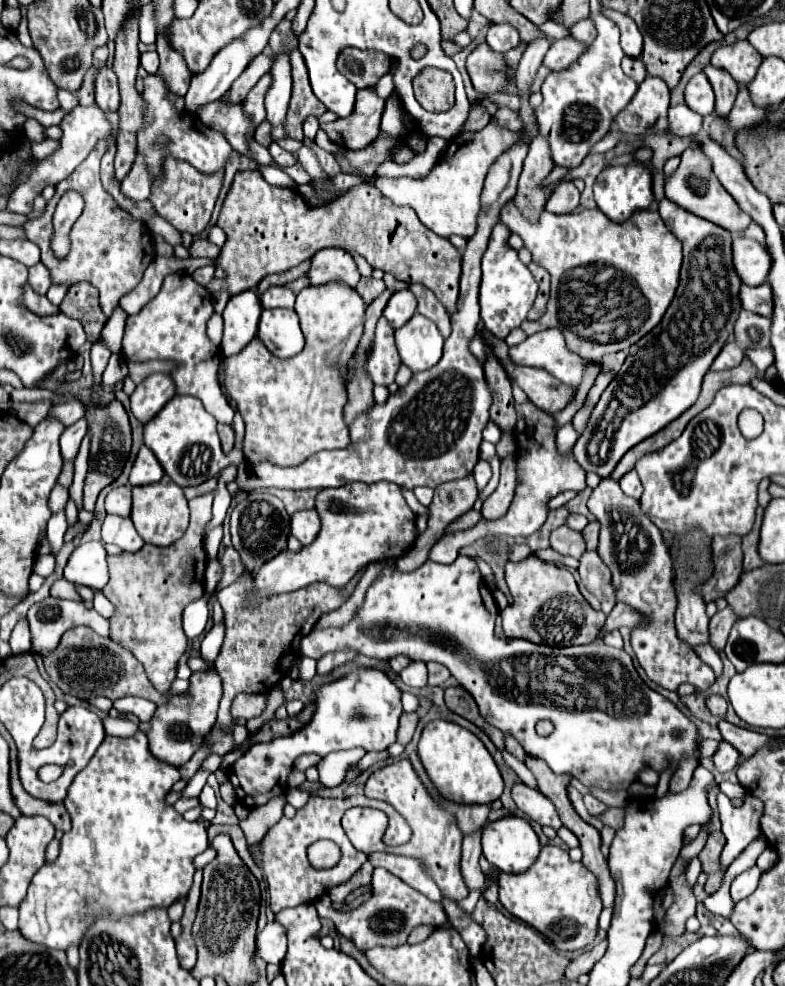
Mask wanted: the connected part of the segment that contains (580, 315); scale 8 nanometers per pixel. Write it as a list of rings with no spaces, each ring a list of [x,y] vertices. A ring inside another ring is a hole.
[[[509,201],[501,211],[501,221],[525,241],[525,247],[533,253],[533,261],[539,261],[551,275],[551,297],[545,315],[539,321],[525,321],[521,329],[527,335],[533,335],[537,331],[557,327],[563,331],[569,349],[579,353],[581,357],[601,359],[609,353],[629,349],[661,321],[679,285],[679,269],[683,259],[681,243],[673,237],[673,233],[669,233],[669,229],[665,229],[665,223],[661,221],[661,215],[657,211],[637,211],[625,223],[609,221],[599,209],[569,215],[555,215],[543,211],[537,221],[525,221],[517,205]],[[577,331],[613,333],[613,343],[603,345],[595,339],[579,337]]]

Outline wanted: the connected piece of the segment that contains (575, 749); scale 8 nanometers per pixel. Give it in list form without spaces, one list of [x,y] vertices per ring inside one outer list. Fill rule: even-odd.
[[[461,555],[451,565],[425,561],[411,573],[399,573],[395,567],[391,567],[371,583],[363,607],[349,625],[343,629],[313,629],[301,639],[299,653],[303,657],[319,659],[329,651],[349,647],[367,657],[385,661],[395,655],[407,655],[409,659],[423,663],[437,661],[445,665],[451,675],[473,695],[479,705],[479,713],[487,723],[501,731],[513,733],[527,753],[545,759],[555,773],[573,775],[585,787],[599,785],[601,789],[627,789],[643,767],[663,771],[667,763],[677,767],[681,757],[697,753],[697,727],[671,701],[645,685],[635,671],[631,657],[623,649],[609,647],[601,641],[579,647],[547,647],[525,639],[497,639],[494,627],[499,613],[492,592],[481,579],[471,557]],[[525,653],[539,653],[541,673],[537,673],[537,667],[531,667],[529,675],[525,675]],[[541,719],[549,719],[555,725],[553,733],[547,737],[539,737],[535,731],[535,725]]]

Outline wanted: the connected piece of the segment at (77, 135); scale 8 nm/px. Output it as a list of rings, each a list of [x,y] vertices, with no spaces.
[[[77,105],[71,113],[67,113],[63,117],[63,121],[59,123],[61,131],[63,131],[63,137],[59,139],[59,147],[57,151],[53,151],[49,157],[37,161],[33,165],[33,171],[29,175],[29,179],[21,185],[15,187],[15,191],[9,195],[7,199],[7,211],[11,213],[21,213],[21,215],[29,215],[31,209],[33,209],[33,199],[47,187],[47,185],[57,185],[59,181],[67,179],[75,169],[77,165],[89,155],[89,151],[95,147],[95,143],[99,141],[99,137],[109,137],[113,133],[111,129],[111,123],[105,115],[105,111],[101,111],[97,105],[91,105],[91,107],[81,107]]]

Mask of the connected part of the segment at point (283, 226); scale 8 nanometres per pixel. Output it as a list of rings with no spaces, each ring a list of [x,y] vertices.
[[[247,169],[235,175],[217,225],[225,231],[227,241],[215,267],[221,267],[225,277],[209,285],[213,295],[221,291],[237,295],[255,289],[265,275],[285,273],[323,247],[341,247],[357,251],[371,267],[391,273],[397,281],[427,285],[449,313],[457,309],[461,253],[447,239],[429,233],[413,209],[393,205],[377,187],[359,185],[323,207],[313,207],[299,191],[273,187],[257,169]]]

